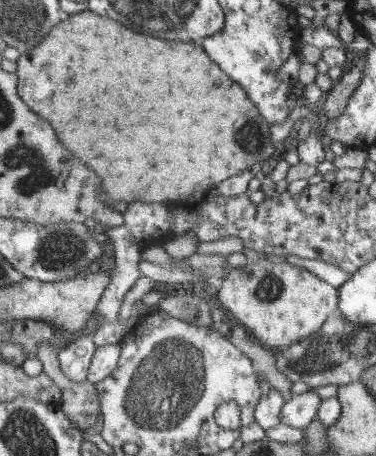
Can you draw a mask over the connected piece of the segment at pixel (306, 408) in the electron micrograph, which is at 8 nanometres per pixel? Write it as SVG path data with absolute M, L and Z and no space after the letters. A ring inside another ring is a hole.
M310 391L304 394L292 395L285 403L280 413L282 424L292 428L306 428L320 410L321 399Z

